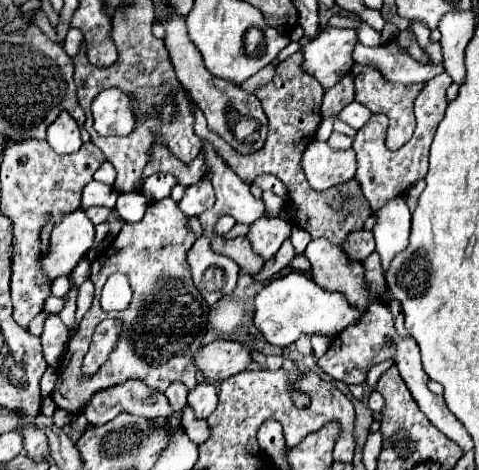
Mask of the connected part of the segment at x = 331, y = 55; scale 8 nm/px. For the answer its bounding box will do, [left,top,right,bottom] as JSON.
[304,28,358,88]

